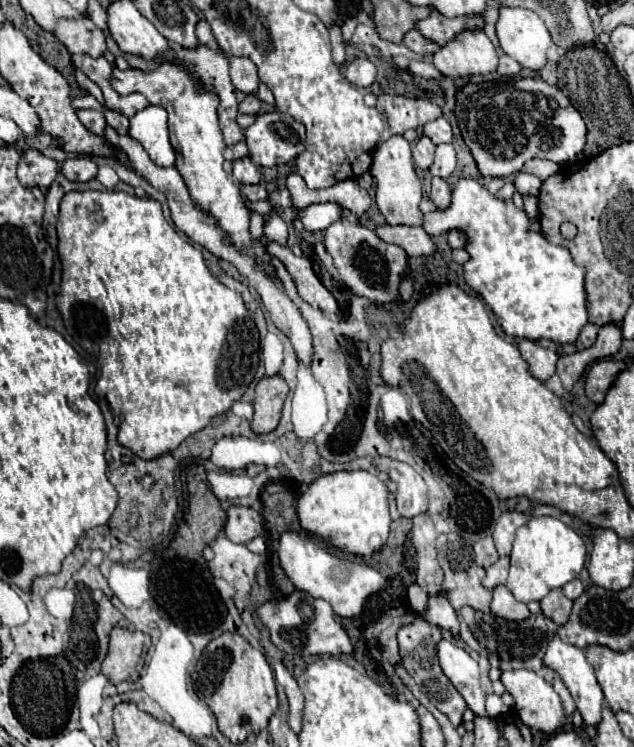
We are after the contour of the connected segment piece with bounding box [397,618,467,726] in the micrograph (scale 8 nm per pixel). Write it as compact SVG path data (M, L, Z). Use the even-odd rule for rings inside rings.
M415 620L409 626L403 626L397 634L399 638L399 650L401 650L401 658L403 658L403 666L407 668L407 672L413 676L413 680L421 686L421 690L427 694L427 698L431 700L431 704L435 704L435 708L439 712L443 712L453 726L459 726L463 722L463 712L467 710L467 704L463 700L463 696L455 690L455 686L447 680L447 676L443 674L439 662L437 662L437 644L441 640L441 632L437 626L429 624L427 620Z

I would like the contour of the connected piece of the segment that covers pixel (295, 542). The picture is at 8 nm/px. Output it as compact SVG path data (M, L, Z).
M285 532L281 536L279 560L281 560L283 572L287 574L287 578L293 582L293 586L297 590L303 590L303 592L311 594L313 598L321 598L321 600L329 602L333 612L341 618L357 618L363 612L365 602L373 594L385 590L385 586L387 586L387 578L381 576L371 566L341 560L341 558L329 554L327 550L323 550L321 546L317 546L313 540L299 538L295 532Z

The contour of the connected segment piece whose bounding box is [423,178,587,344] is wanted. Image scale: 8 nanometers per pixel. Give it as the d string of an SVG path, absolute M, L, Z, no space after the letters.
M459 178L451 190L451 204L443 210L425 214L423 230L429 236L439 236L449 230L459 230L467 236L465 250L469 252L469 262L465 268L467 284L483 296L485 304L497 316L497 324L507 336L541 340L549 338L559 344L575 342L581 328L587 324L587 300L585 300L585 270L577 266L571 252L563 246L553 246L539 230L531 230L531 220L523 208L517 208L511 200L503 200L491 194L473 178Z

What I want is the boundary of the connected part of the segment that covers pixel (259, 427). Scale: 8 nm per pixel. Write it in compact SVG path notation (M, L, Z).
M281 376L263 378L255 388L255 416L251 430L255 434L269 434L277 428L281 418L281 408L287 398L287 384Z

